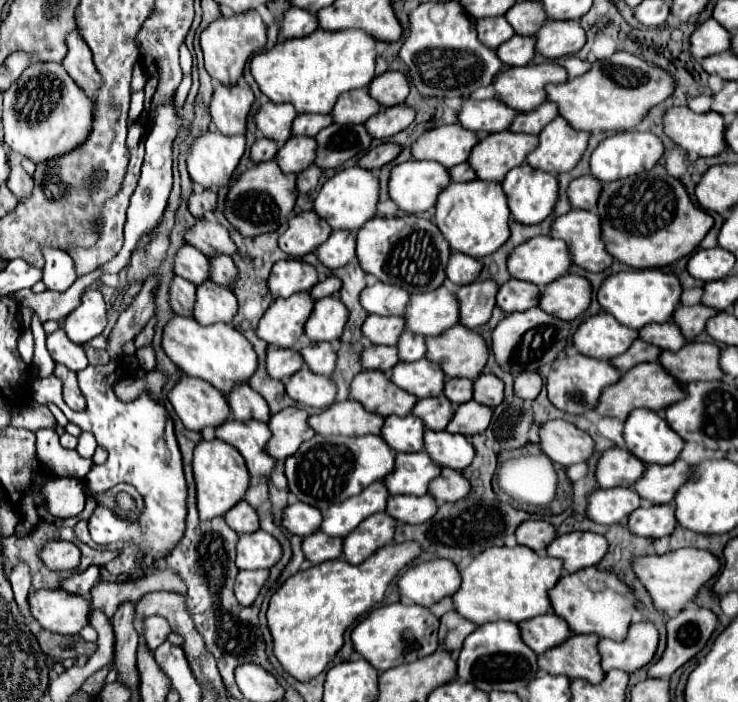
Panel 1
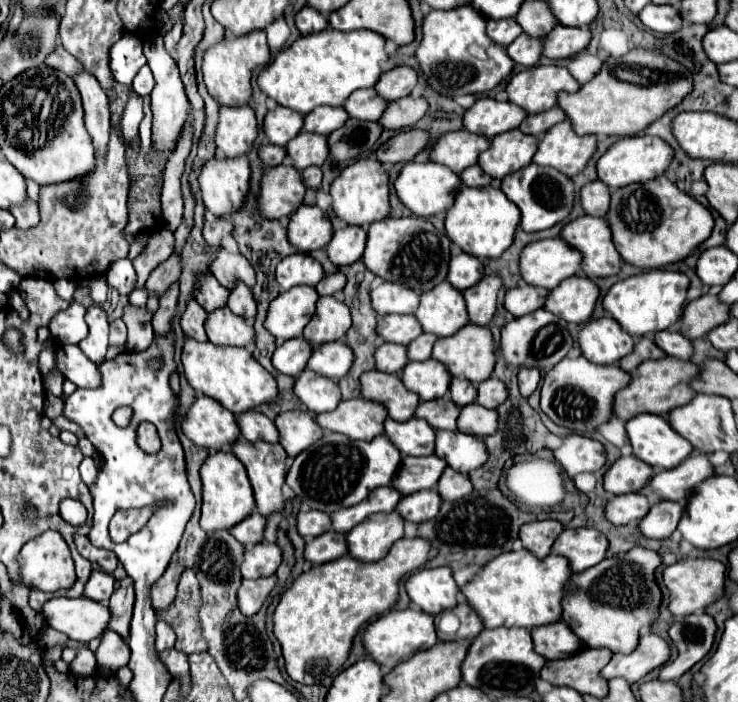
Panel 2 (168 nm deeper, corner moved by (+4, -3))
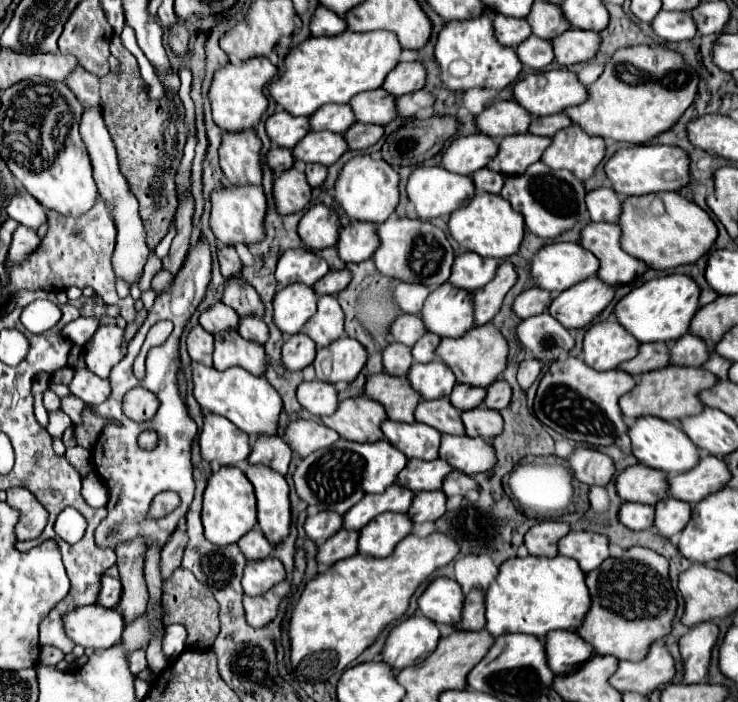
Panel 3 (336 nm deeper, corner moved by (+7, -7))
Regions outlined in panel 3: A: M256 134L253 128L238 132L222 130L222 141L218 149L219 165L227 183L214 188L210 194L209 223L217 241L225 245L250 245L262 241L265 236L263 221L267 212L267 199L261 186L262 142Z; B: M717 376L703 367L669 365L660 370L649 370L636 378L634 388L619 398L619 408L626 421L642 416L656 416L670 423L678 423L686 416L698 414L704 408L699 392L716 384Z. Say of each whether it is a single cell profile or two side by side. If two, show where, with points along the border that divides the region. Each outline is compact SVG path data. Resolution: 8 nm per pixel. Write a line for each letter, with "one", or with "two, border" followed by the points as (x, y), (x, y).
A: two, border (226, 183), (236, 186), (245, 183), (260, 185)
B: one

